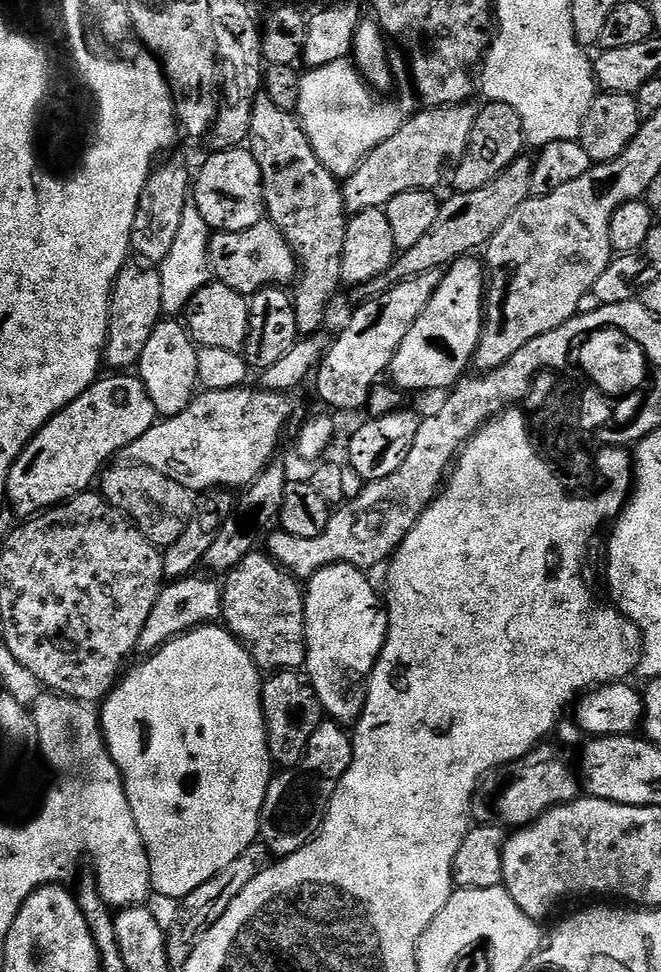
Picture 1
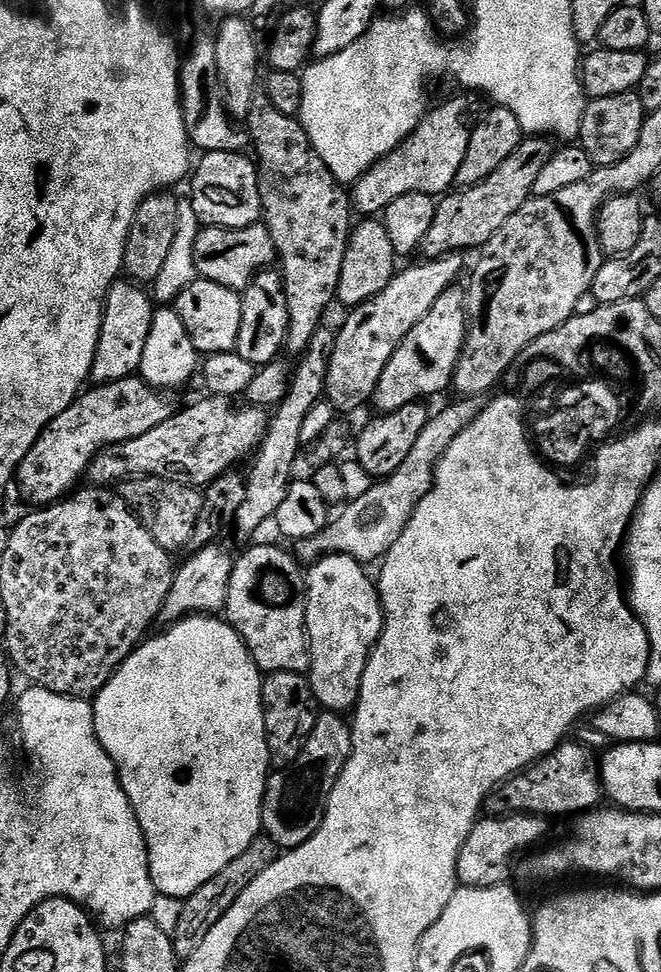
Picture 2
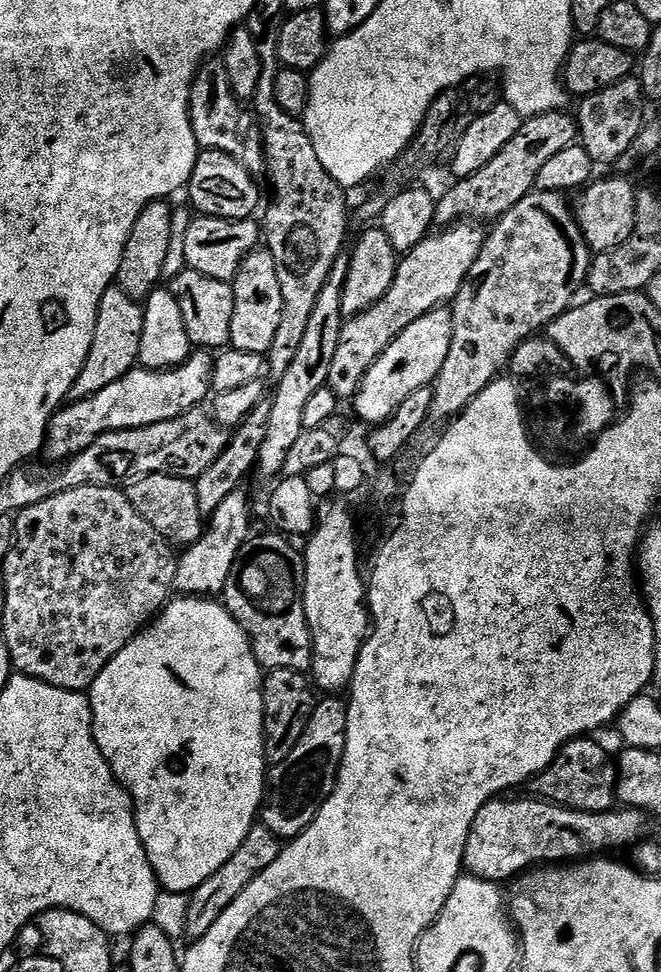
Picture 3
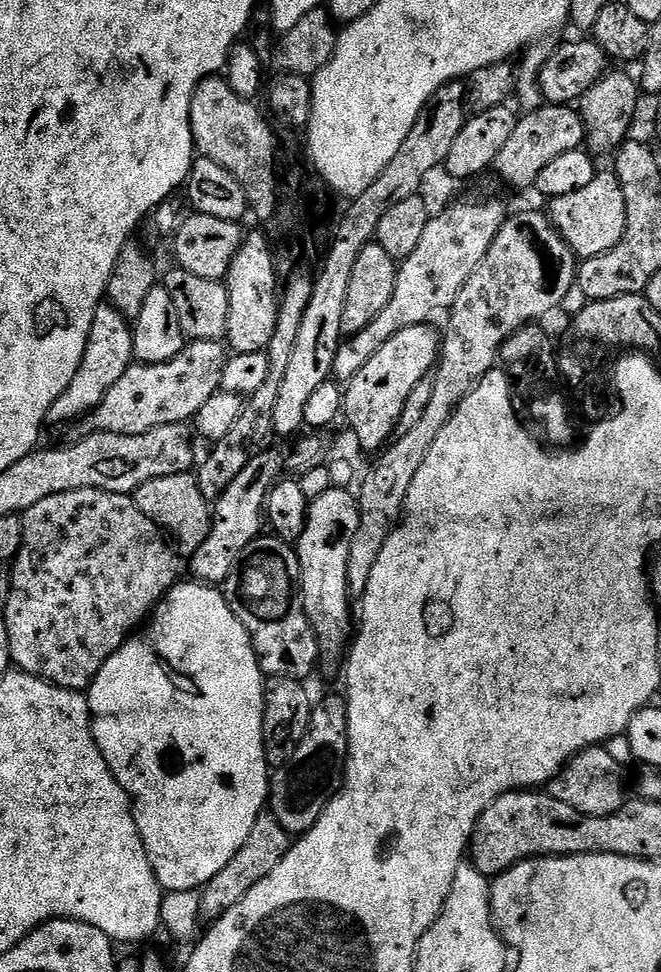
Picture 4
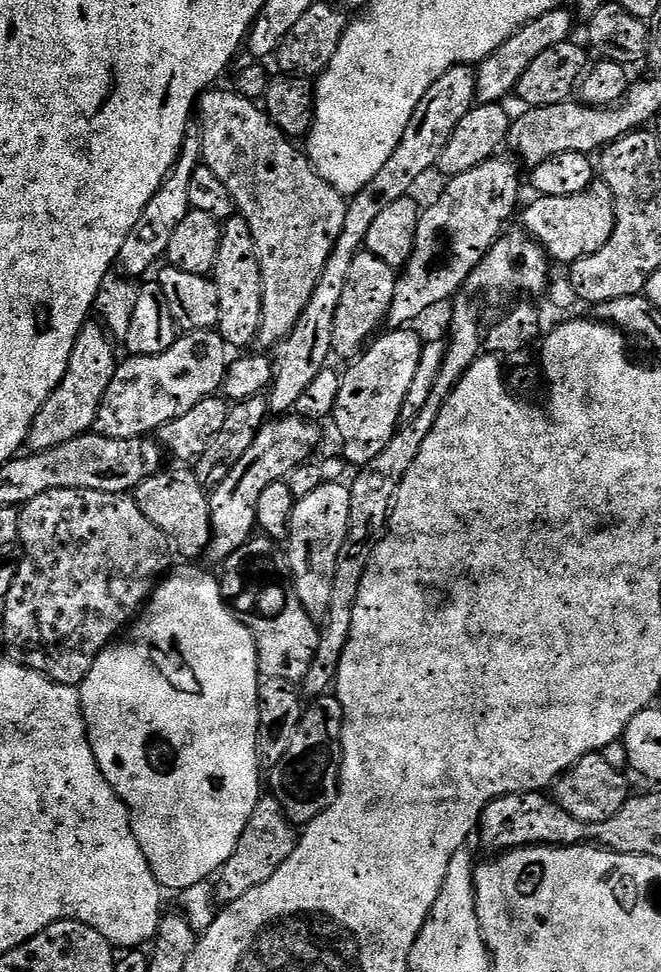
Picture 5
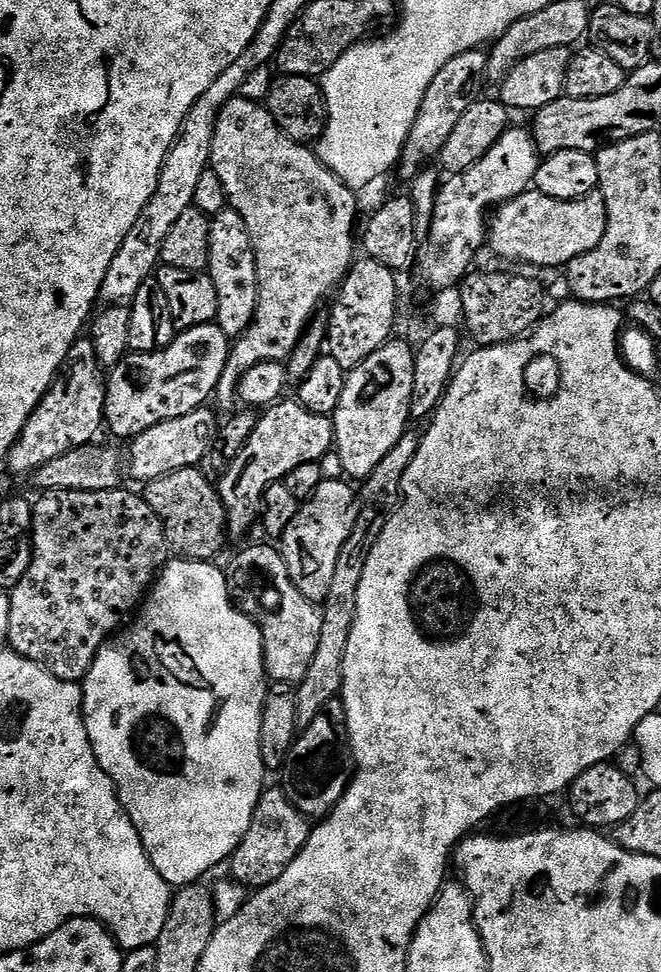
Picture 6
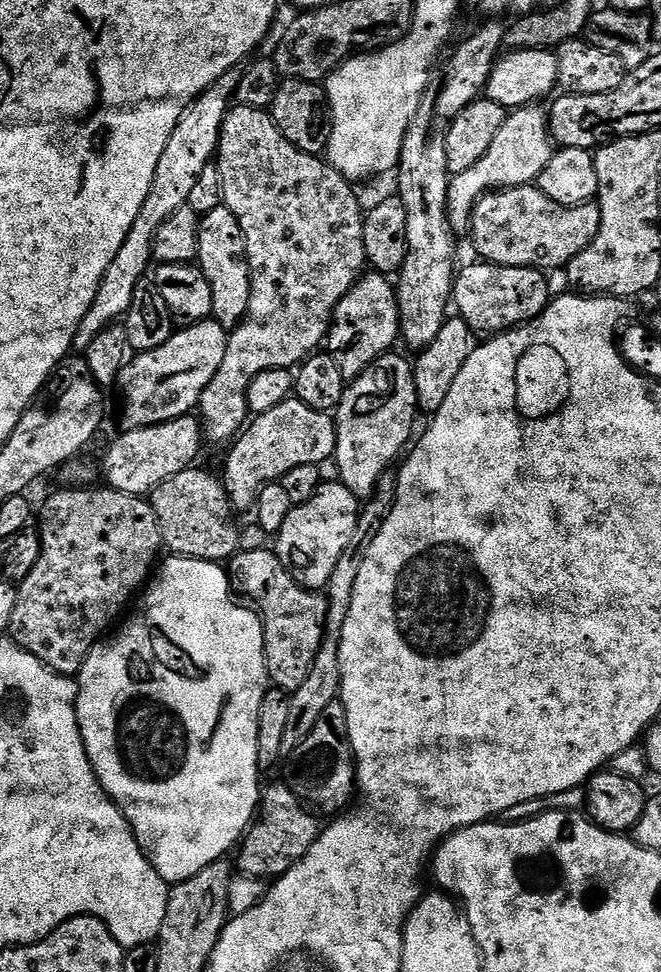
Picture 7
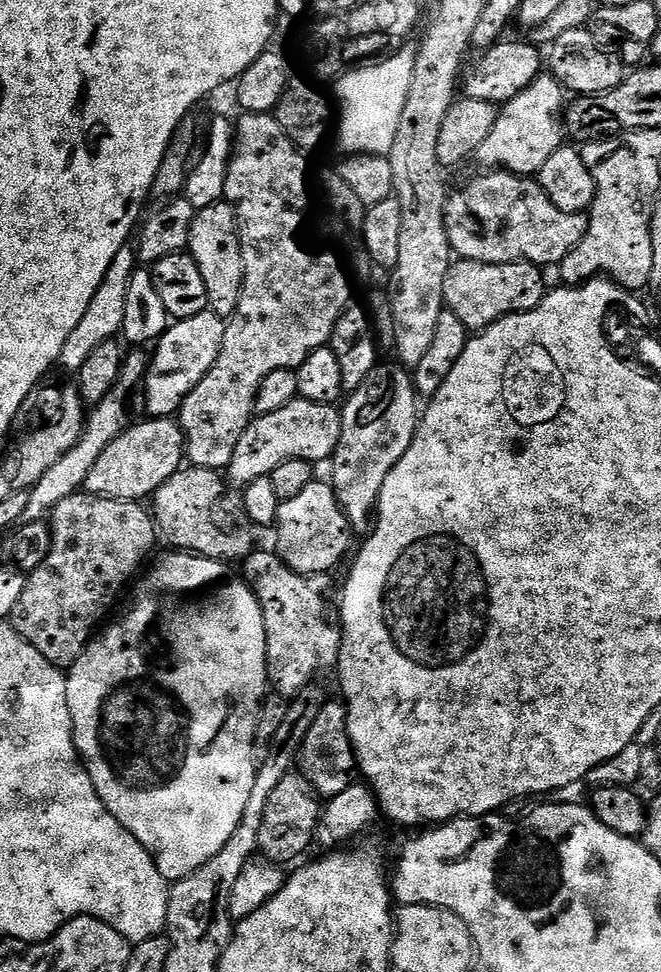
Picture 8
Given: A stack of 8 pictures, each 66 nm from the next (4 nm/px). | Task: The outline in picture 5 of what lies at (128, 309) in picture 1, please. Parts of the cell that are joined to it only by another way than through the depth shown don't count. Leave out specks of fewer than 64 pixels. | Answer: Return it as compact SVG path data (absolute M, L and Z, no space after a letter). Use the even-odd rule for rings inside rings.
M89 322L84 325L76 340L76 349L72 352L68 372L32 423L27 442L27 447L32 452L62 446L64 442L91 433L95 424L97 427L102 416L104 395L112 379L116 377L118 357L115 346L117 347L113 337L106 331L103 323Z

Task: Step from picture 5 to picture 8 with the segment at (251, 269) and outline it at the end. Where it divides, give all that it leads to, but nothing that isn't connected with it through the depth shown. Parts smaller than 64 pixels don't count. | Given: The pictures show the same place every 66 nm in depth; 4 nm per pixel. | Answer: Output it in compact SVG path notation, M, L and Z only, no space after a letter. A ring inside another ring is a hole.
M227 202L211 204L199 209L190 226L190 238L186 249L189 256L198 262L198 271L206 285L209 309L222 317L229 317L238 310L238 298L242 294L242 246L240 226L236 219L236 209Z

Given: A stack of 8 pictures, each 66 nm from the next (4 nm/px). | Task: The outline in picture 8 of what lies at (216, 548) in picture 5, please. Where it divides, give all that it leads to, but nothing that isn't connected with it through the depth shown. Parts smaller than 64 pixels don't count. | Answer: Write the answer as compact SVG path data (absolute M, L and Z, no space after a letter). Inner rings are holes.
M297 398L282 406L282 410L274 410L274 414L257 415L246 426L242 438L238 438L238 446L234 446L234 458L230 458L226 469L229 485L243 490L258 478L272 477L274 470L278 470L282 462L331 461L342 438L340 414L341 409L337 405Z

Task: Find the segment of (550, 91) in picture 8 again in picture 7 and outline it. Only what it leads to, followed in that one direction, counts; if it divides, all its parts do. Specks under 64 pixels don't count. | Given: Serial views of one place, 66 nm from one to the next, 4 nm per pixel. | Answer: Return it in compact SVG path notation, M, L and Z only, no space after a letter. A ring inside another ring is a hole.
M529 106L509 111L502 130L494 137L490 150L470 166L470 170L455 173L448 181L448 222L453 233L467 229L472 223L472 208L485 192L502 188L517 188L532 184L546 170L554 151L554 141L548 127L548 113L540 106Z

